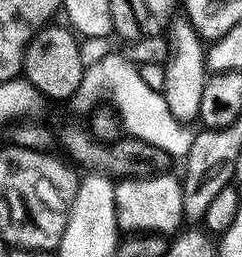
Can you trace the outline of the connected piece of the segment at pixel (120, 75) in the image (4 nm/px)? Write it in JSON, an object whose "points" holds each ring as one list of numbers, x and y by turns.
{"points":[[115,52,110,58,101,58,85,71,85,79,79,88,75,106,81,110,93,112,102,105,101,98,111,104,123,127,124,133,131,138,138,138,155,148,169,154,170,159,183,160,191,152,194,131,186,123,175,120,171,108,167,108,164,93,150,88,143,81,140,69]]}

